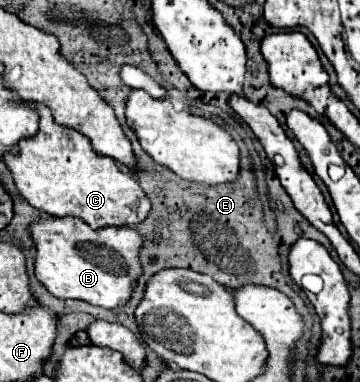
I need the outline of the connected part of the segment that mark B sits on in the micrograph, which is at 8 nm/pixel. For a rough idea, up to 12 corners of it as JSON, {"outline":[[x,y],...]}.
{"outline":[[30,223],[36,279],[116,309],[142,273],[132,227]]}

